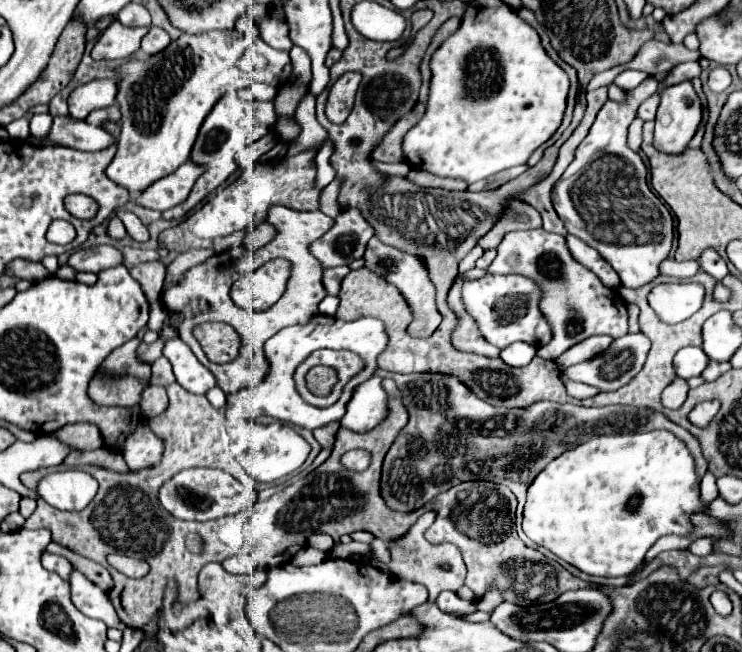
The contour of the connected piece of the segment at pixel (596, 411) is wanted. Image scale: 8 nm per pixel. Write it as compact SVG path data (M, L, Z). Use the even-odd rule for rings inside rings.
M388 374L392 378L402 396L404 406L408 408L410 422L400 432L392 448L388 450L384 464L382 464L382 482L380 482L380 494L388 508L392 510L416 510L428 502L432 502L440 492L446 492L448 488L466 482L466 480L488 480L494 484L508 486L516 498L518 508L522 510L522 504L526 502L526 490L532 484L532 480L538 476L540 470L546 468L554 458L558 458L562 452L566 452L570 446L578 446L582 442L588 442L594 436L600 434L628 434L628 432L648 432L648 430L670 430L680 440L688 444L688 450L692 452L696 460L696 470L700 476L704 476L708 464L704 454L700 452L700 442L696 436L692 436L682 426L668 420L662 412L652 408L636 408L636 406L602 406L602 408L582 408L574 404L556 404L556 402L538 402L534 406L528 406L528 410L506 410L490 406L488 402L480 400L474 392L468 390L456 376L444 374L444 380L422 380L422 374Z

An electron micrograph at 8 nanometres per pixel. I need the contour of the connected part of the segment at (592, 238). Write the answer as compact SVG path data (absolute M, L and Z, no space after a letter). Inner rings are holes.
M650 76L646 78L638 88L628 90L628 100L626 102L614 102L608 100L602 110L596 116L596 122L592 124L588 136L580 142L576 148L576 156L572 164L566 168L562 178L554 184L552 188L552 204L558 216L562 218L568 234L578 236L584 240L588 246L598 250L598 254L616 270L616 274L622 280L624 288L640 288L648 282L652 282L656 276L660 276L660 264L668 258L672 250L672 240L674 240L674 220L666 204L650 190L648 186L648 170L640 158L640 154L632 152L626 144L626 130L630 122L636 118L638 106L650 98L658 90L658 82ZM604 156L616 156L608 160L626 160L626 162L598 162L606 160Z

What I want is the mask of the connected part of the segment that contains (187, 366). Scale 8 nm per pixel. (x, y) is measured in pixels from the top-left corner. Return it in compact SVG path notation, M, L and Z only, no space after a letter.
M172 338L166 342L164 356L170 360L178 384L188 392L206 394L210 388L216 386L214 374L198 362L198 358L180 338Z

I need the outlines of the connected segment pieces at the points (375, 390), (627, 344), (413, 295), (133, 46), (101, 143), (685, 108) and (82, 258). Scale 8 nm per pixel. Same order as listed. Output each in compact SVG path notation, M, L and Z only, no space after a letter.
M374 376L356 388L340 426L352 432L370 432L386 420L388 412L388 394L382 386L382 378Z
M638 332L638 334L626 334L622 338L616 338L610 344L608 352L602 352L600 356L596 356L592 360L586 360L586 362L580 362L580 364L576 364L572 368L566 368L564 374L570 380L574 380L574 382L596 386L602 392L612 392L612 390L618 390L618 388L626 386L642 370L648 350L650 350L650 340L642 332Z
M380 238L370 240L368 252L364 254L364 260L366 260L366 268L382 274L388 282L396 284L400 288L400 292L404 294L404 298L408 300L410 308L414 310L412 328L408 332L412 332L412 336L430 336L436 330L436 326L440 324L440 312L436 308L436 288L428 276L424 262L418 256L412 256L408 252L402 252L394 246L380 242Z
M116 20L112 22L112 28L108 28L98 44L91 51L94 60L104 60L104 58L126 58L134 54L140 48L140 42L144 34L148 34L150 28L124 28Z
M68 116L54 118L54 126L48 140L68 148L86 150L86 152L106 150L116 144L116 136L106 132L104 128L92 128L88 122L72 120Z
M680 82L664 88L656 114L654 146L666 154L682 154L688 148L688 142L694 138L700 122L702 122L702 102L694 92L692 82Z
M94 246L86 250L78 250L70 256L68 264L78 272L102 272L106 268L114 268L124 264L124 254L114 246Z

